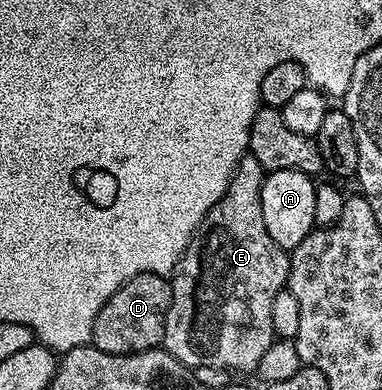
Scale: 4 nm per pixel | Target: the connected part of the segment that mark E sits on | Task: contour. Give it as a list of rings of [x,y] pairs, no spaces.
[[[246,155],[240,160],[230,179],[227,191],[224,192],[218,203],[214,203],[212,210],[204,216],[202,223],[194,231],[186,251],[181,255],[175,273],[171,274],[172,302],[170,303],[170,311],[166,315],[163,348],[167,349],[170,355],[174,355],[174,359],[178,359],[193,371],[205,365],[221,371],[231,371],[233,374],[235,374],[234,372],[251,374],[258,367],[262,355],[266,355],[266,347],[270,347],[270,343],[274,340],[274,323],[270,323],[270,307],[274,303],[274,295],[278,295],[278,291],[282,291],[287,286],[290,253],[289,250],[278,247],[278,243],[274,243],[274,239],[270,239],[270,235],[266,235],[266,223],[262,219],[262,183],[265,176],[266,170],[258,163],[258,159]]]

